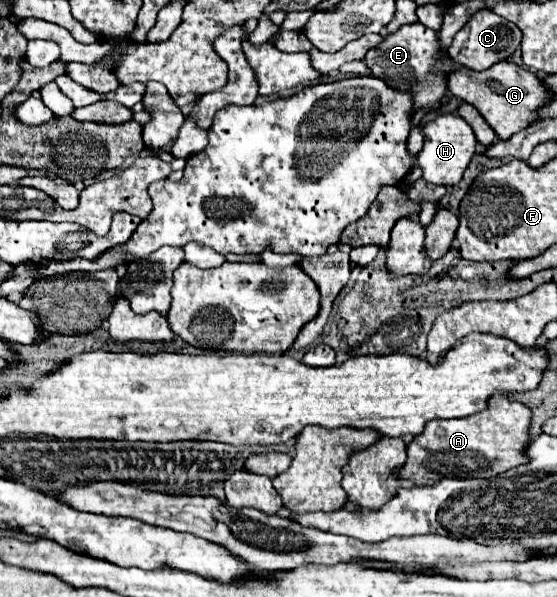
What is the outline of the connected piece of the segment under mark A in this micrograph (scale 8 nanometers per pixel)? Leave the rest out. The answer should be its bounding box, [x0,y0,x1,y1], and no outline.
[393,395,531,485]

